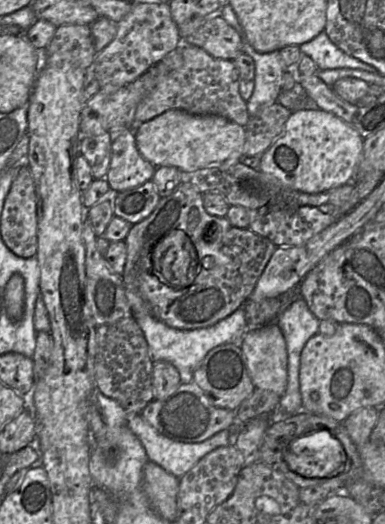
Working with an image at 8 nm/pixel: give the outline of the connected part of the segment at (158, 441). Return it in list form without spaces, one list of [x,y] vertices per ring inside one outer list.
[[[128,414],[127,425],[142,443],[148,460],[161,466],[168,473],[181,478],[187,471],[192,469],[206,454],[218,447],[228,446],[233,443],[233,430],[222,430],[207,440],[199,443],[185,443],[172,440],[152,427],[145,421],[141,414]]]

